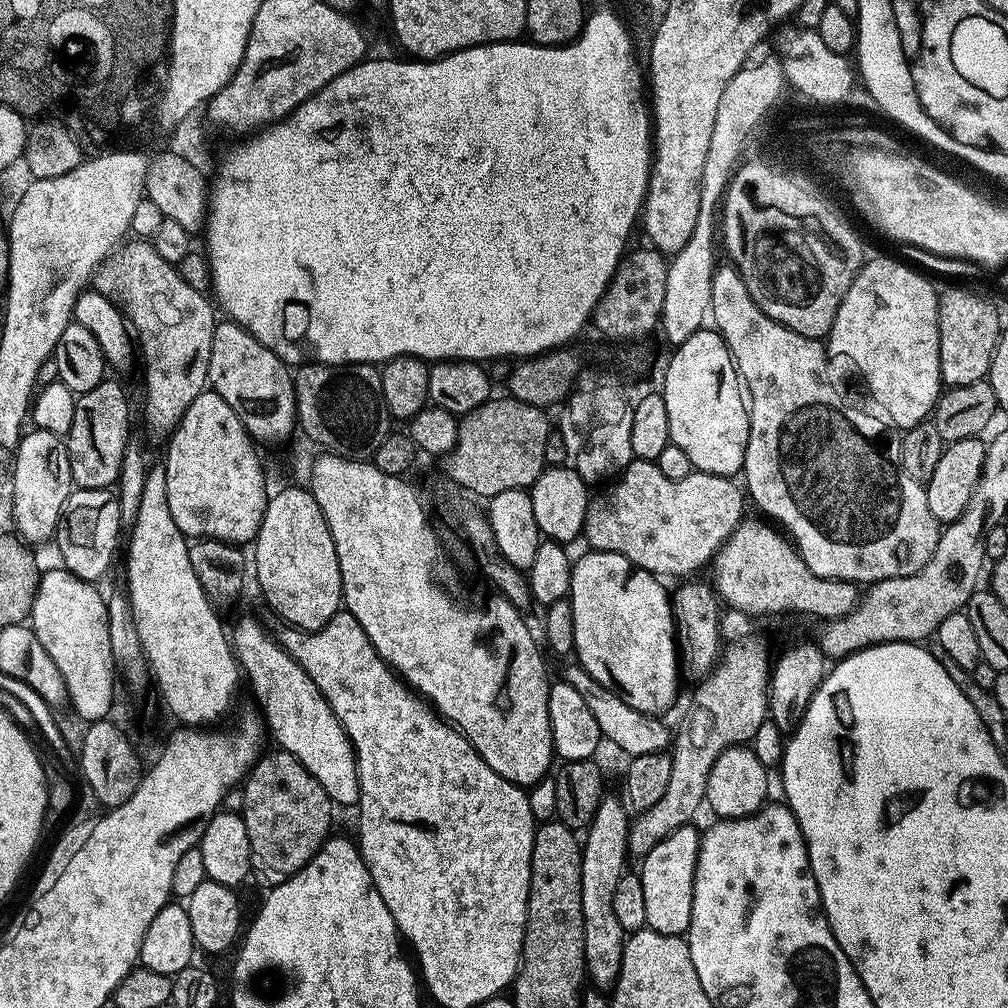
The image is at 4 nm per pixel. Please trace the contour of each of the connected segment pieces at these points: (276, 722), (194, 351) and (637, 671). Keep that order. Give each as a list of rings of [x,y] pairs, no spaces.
[[[248,616],[242,617],[237,622],[236,629],[231,629],[230,643],[236,653],[239,667],[246,673],[246,680],[252,683],[252,688],[260,699],[260,706],[264,710],[262,711],[263,721],[266,723],[267,731],[269,728],[273,738],[280,743],[277,745],[283,751],[294,754],[294,758],[298,758],[298,762],[302,762],[302,766],[306,766],[306,770],[310,770],[310,774],[318,778],[318,786],[326,790],[333,805],[359,805],[360,779],[356,765],[356,752],[352,748],[346,730],[338,722],[334,710],[330,710],[326,698],[322,698],[318,686],[314,686],[310,674],[306,674],[306,670],[302,670],[302,666],[298,666],[298,662],[294,662],[288,651],[281,648],[273,637],[272,640],[268,637],[267,630],[258,621],[251,620]]]
[[[144,238],[129,239],[109,252],[108,257],[97,264],[90,284],[95,292],[119,306],[130,321],[138,337],[139,351],[140,348],[144,351],[144,386],[148,394],[148,401],[144,404],[144,420],[150,431],[170,434],[180,424],[190,402],[194,402],[194,398],[198,398],[208,384],[210,346],[214,346],[214,330],[218,323],[218,312],[213,301],[204,292],[190,286],[179,267],[166,262],[166,258],[158,254],[155,243]]]
[[[595,550],[585,551],[585,556],[578,559],[572,566],[572,586],[570,589],[570,603],[572,606],[572,621],[574,622],[574,656],[577,656],[579,667],[585,668],[606,690],[618,694],[626,706],[638,710],[643,716],[653,718],[663,717],[663,712],[668,712],[672,708],[672,703],[676,700],[676,683],[682,677],[682,660],[678,655],[678,625],[674,619],[674,604],[670,599],[670,592],[663,588],[661,581],[653,576],[651,572],[644,572],[638,567],[633,566],[622,554],[613,552],[598,552]]]

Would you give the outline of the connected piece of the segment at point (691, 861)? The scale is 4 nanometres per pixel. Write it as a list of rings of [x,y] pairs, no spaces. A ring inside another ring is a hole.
[[[689,826],[687,828],[679,828],[678,830],[674,830],[669,836],[662,838],[662,842],[655,844],[652,849],[639,861],[640,869],[638,869],[638,875],[640,881],[642,882],[642,894],[646,901],[646,925],[658,934],[666,934],[667,936],[684,936],[690,926],[692,899],[694,898],[694,874],[696,873],[696,859],[698,858],[701,837],[701,833],[699,831],[695,832],[694,829],[695,827]]]

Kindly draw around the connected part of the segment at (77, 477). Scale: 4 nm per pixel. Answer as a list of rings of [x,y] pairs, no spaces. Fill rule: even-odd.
[[[105,378],[94,390],[77,395],[74,422],[70,422],[66,437],[73,485],[76,488],[112,488],[122,470],[129,441],[128,400],[118,381]]]

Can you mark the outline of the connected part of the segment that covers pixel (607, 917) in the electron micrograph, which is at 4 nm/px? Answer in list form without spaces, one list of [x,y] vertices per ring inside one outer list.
[[[612,794],[605,795],[600,801],[591,824],[586,829],[588,837],[583,837],[580,853],[584,967],[587,979],[593,980],[597,984],[593,985],[600,990],[608,990],[615,985],[618,970],[622,964],[622,950],[626,939],[624,928],[618,926],[618,918],[614,918],[614,890],[625,871],[624,858],[628,858],[630,854],[628,851],[629,809],[623,803],[621,804],[612,797]]]

